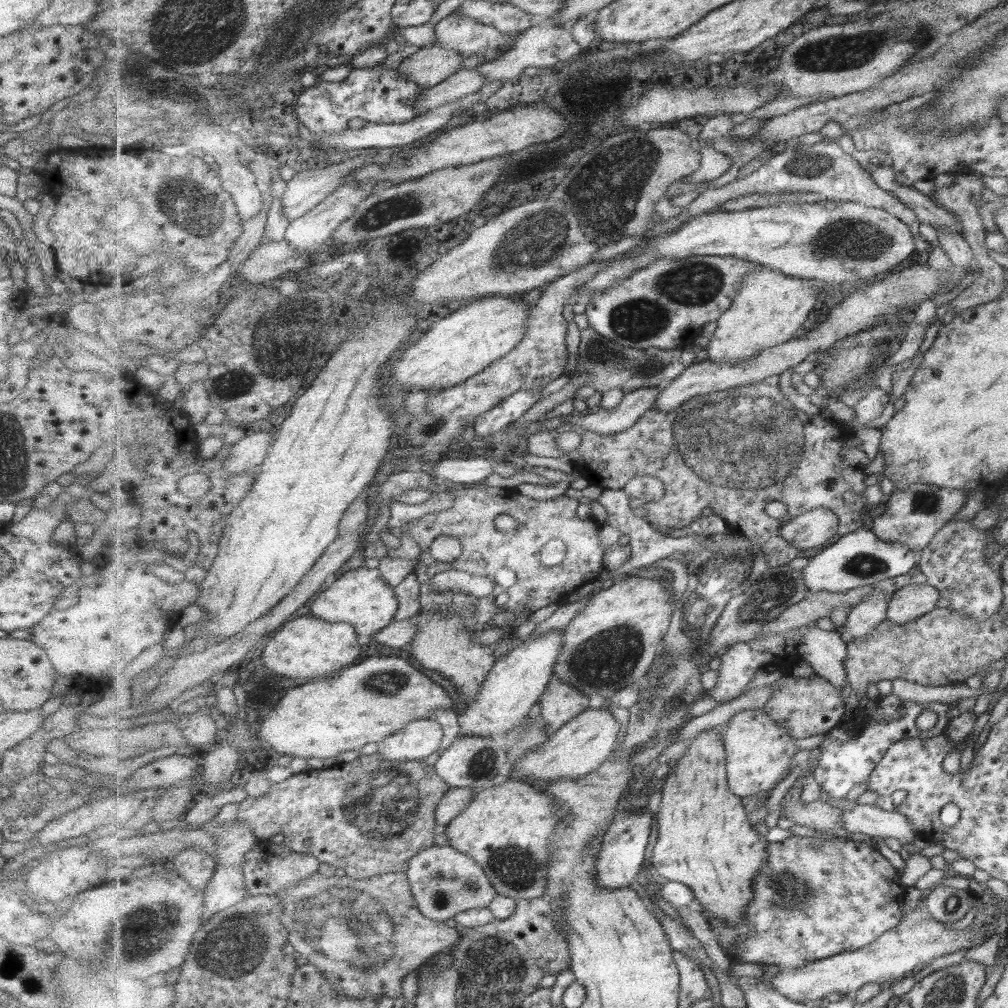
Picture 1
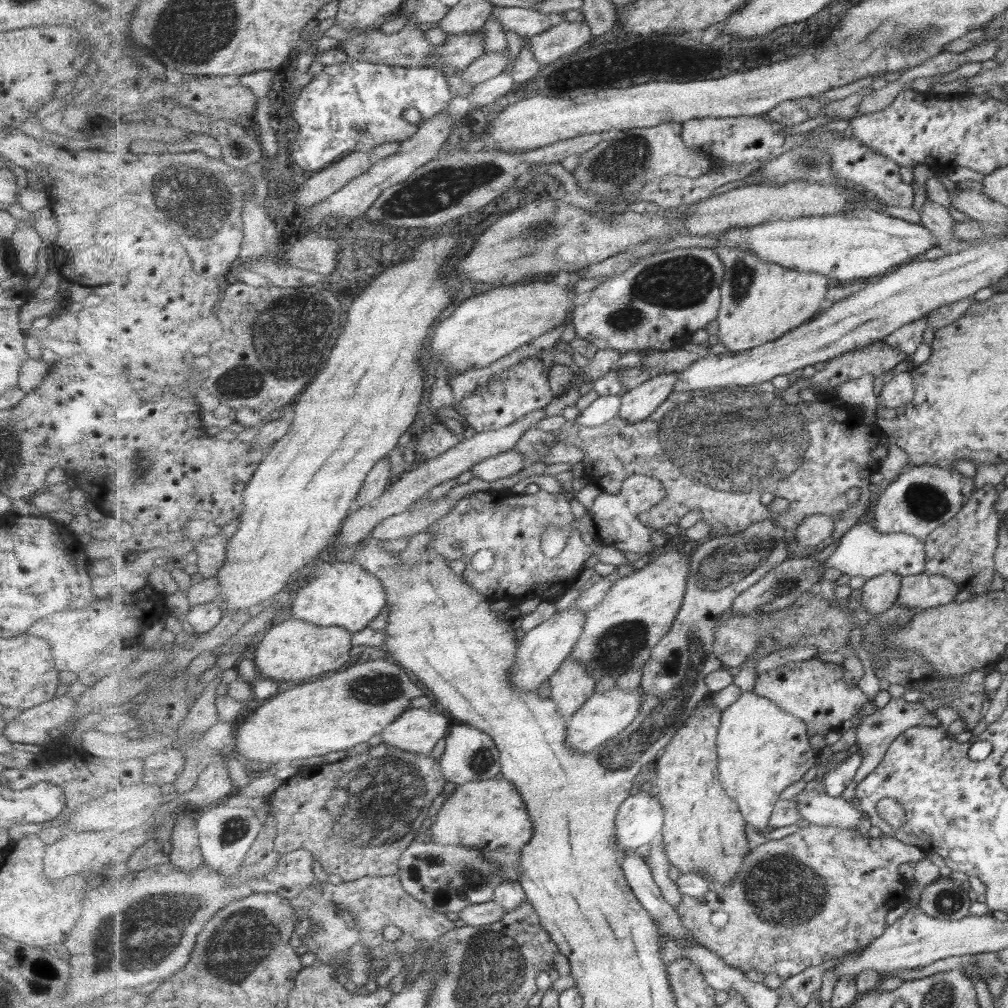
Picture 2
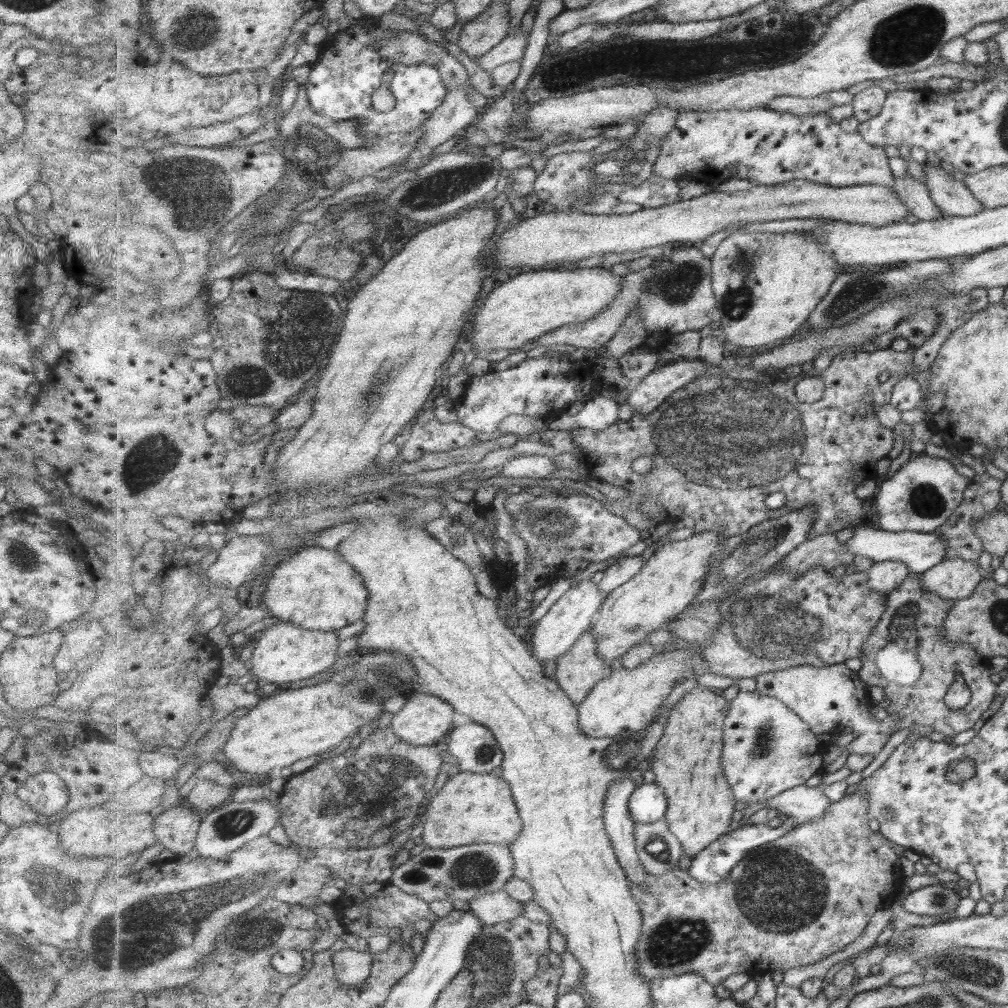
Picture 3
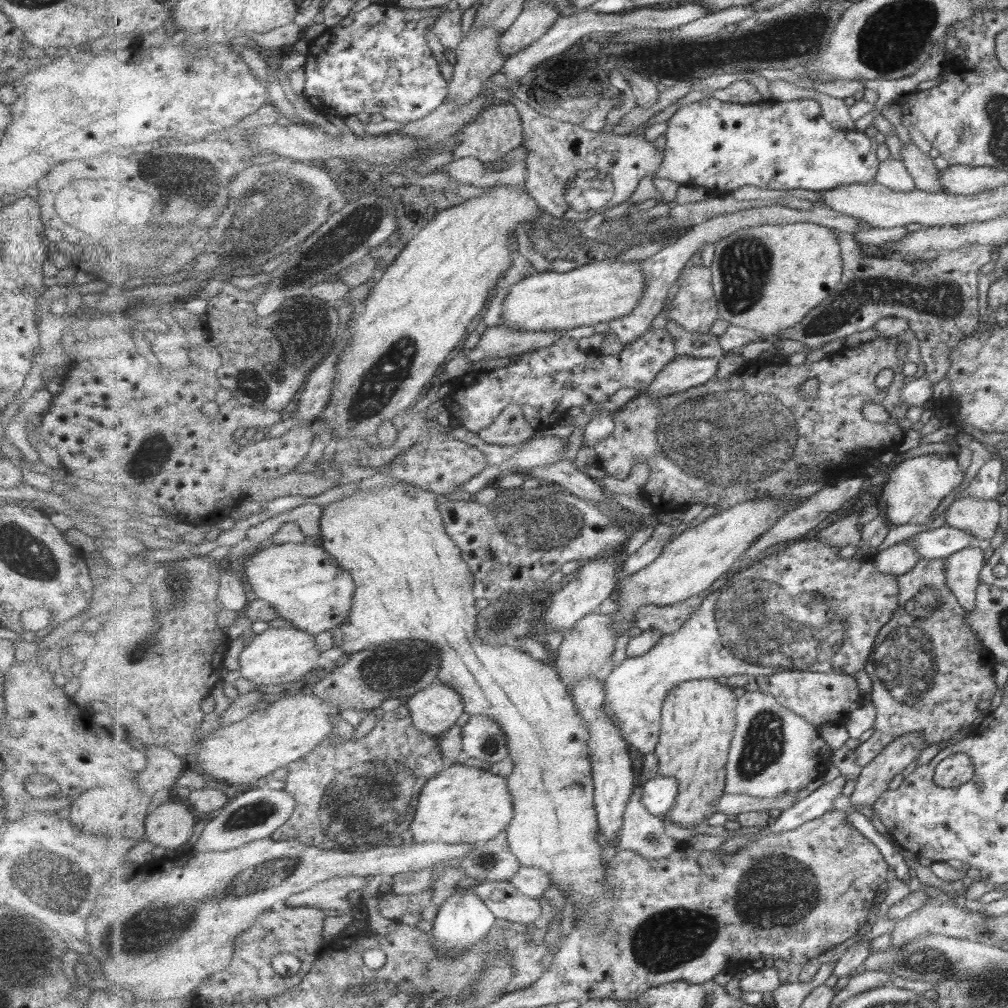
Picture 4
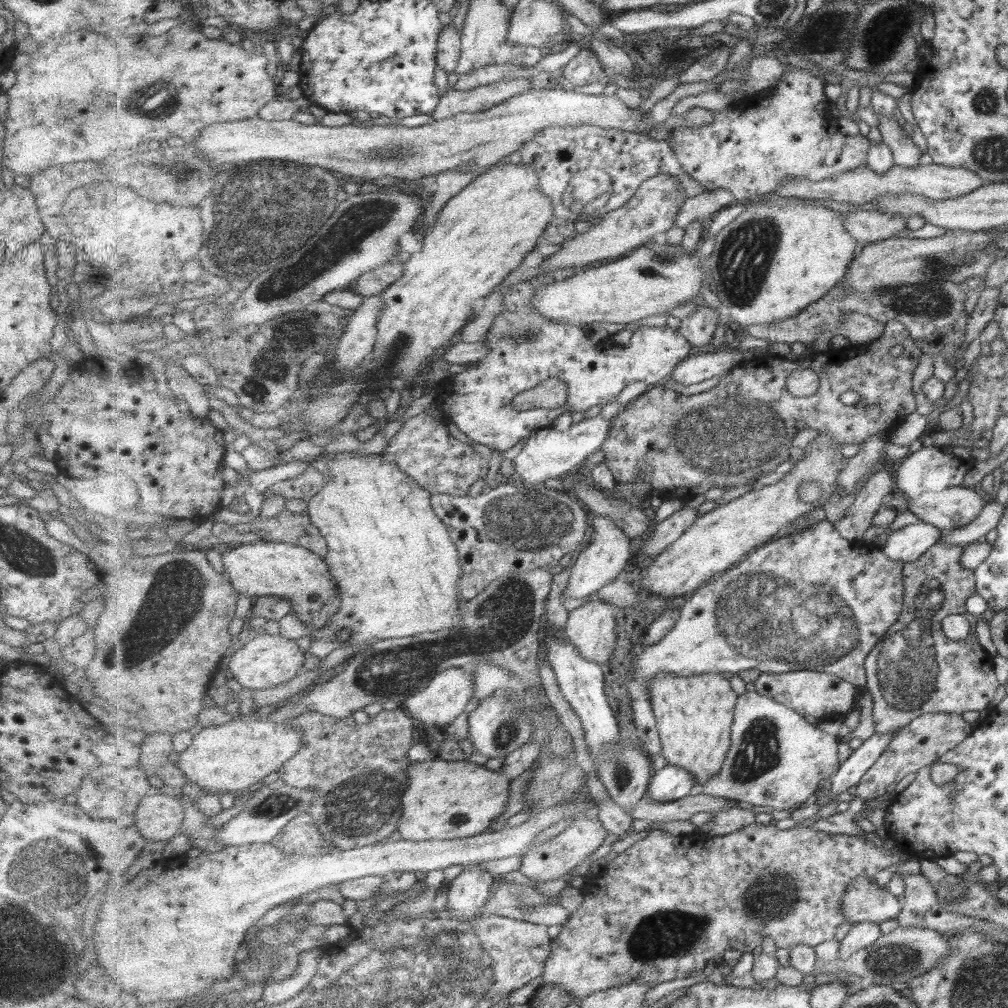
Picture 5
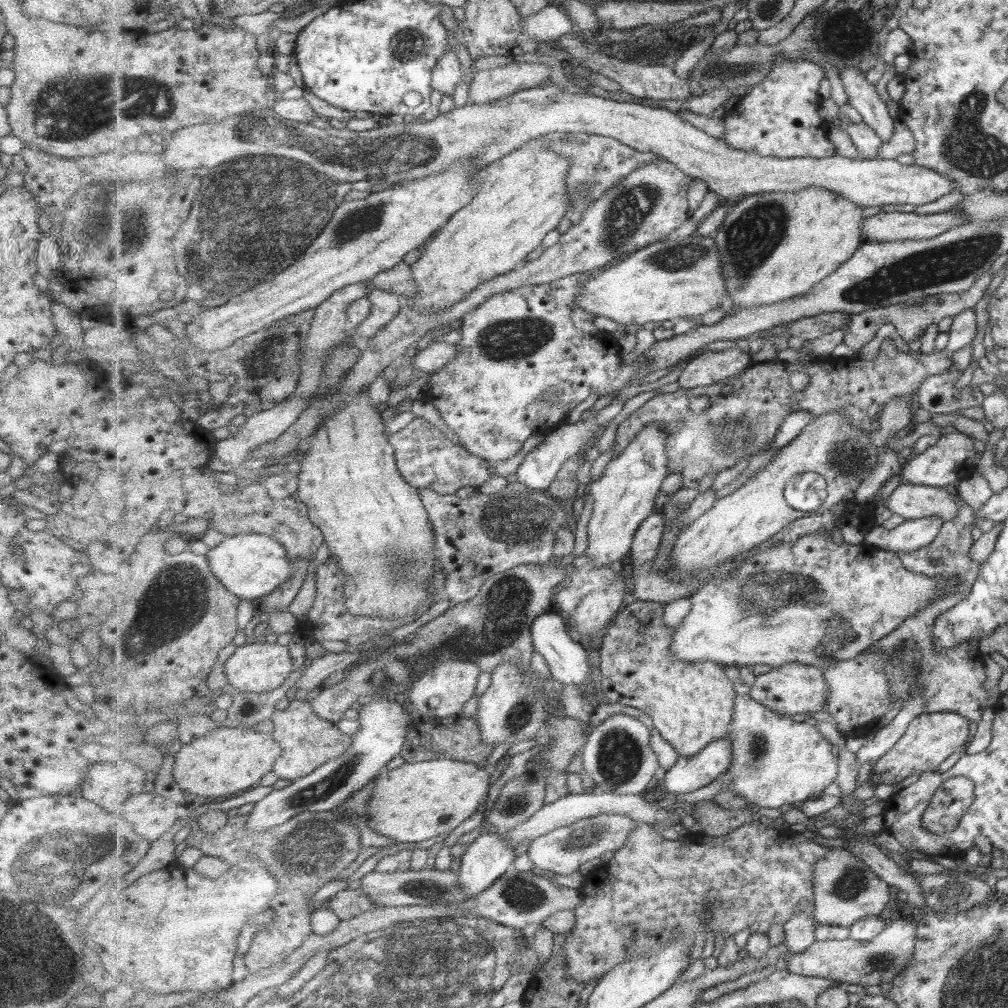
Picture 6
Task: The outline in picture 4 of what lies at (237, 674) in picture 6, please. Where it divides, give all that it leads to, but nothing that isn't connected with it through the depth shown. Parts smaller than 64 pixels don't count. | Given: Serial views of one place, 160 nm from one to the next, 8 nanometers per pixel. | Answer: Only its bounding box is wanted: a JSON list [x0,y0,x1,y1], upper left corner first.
[241,626,319,687]

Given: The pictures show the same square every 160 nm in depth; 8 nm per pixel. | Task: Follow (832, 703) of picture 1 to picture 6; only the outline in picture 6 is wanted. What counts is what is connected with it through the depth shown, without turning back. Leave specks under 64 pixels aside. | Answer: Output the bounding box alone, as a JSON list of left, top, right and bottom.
[749,663,830,713]

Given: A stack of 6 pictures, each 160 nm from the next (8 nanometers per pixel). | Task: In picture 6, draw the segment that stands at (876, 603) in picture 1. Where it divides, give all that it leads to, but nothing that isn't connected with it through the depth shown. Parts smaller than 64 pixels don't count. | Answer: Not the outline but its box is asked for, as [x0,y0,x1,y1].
[866,518,941,554]

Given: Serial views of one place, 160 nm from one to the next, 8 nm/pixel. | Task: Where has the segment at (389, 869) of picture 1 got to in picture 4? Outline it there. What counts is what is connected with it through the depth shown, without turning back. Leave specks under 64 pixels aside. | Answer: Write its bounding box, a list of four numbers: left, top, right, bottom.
[271,701,447,852]

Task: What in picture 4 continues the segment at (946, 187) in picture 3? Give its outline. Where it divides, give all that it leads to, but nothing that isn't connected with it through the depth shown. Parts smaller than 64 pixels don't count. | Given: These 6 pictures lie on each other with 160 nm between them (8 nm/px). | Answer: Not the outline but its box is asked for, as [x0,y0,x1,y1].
[903,143,945,193]

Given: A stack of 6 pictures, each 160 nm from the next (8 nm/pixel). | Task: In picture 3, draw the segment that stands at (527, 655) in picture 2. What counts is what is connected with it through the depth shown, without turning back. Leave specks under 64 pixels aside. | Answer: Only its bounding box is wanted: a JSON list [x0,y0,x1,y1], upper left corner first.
[530,579,607,664]

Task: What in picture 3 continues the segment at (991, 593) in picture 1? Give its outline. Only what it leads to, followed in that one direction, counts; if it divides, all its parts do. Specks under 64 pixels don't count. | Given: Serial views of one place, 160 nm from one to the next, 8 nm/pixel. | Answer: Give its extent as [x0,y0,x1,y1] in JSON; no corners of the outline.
[932,472,1000,567]

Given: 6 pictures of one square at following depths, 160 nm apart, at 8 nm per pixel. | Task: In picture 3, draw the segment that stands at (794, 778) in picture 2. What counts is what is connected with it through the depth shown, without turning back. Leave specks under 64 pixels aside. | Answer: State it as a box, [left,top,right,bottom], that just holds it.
[722,690,821,807]

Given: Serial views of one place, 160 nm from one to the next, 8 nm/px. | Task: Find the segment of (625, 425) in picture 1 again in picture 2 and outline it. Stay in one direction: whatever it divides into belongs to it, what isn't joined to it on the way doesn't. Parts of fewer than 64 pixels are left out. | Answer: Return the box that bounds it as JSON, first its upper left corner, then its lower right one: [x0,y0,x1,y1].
[619,373,677,423]

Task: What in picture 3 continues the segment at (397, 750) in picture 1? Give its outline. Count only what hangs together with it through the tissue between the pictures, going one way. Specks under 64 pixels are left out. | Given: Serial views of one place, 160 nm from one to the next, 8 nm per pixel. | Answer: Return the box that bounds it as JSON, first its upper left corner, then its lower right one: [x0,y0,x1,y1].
[390,690,456,746]

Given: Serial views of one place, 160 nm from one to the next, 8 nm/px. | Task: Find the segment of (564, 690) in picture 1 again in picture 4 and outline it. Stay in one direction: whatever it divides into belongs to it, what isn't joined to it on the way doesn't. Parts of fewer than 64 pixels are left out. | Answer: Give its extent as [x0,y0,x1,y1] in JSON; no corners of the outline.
[553,610,618,686]

